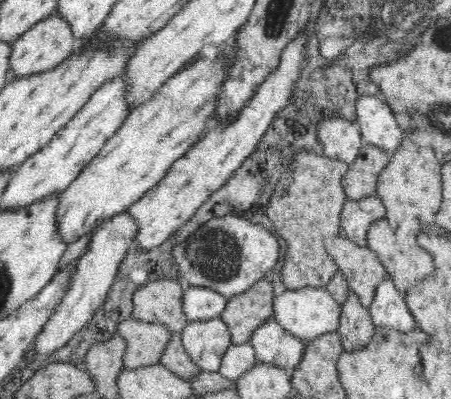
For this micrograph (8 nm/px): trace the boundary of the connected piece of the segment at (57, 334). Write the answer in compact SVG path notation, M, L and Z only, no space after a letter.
M120 213L105 219L102 223L93 231L85 253L77 260L77 272L73 275L72 283L68 291L65 291L61 304L49 316L47 324L34 340L33 350L39 360L46 361L45 358L48 355L63 348L105 302L109 289L113 286L115 276L117 276L119 265L131 246L131 242L136 238L138 224L131 215Z

